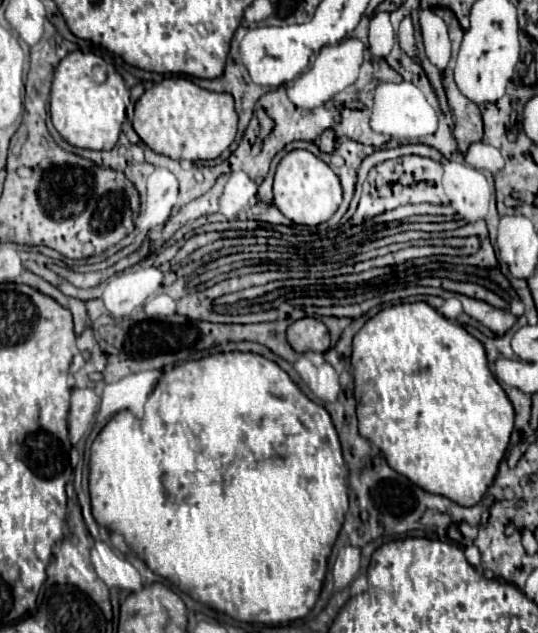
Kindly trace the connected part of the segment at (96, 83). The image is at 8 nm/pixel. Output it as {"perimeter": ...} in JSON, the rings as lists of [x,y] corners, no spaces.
{"perimeter":[[[73,51],[67,57],[63,57],[61,63],[55,67],[51,101],[49,101],[53,127],[73,147],[85,147],[97,151],[113,149],[119,139],[121,125],[125,121],[127,93],[129,91],[123,83],[123,77],[115,71],[113,65],[107,65],[95,53]]]}

